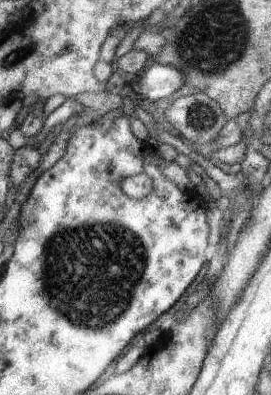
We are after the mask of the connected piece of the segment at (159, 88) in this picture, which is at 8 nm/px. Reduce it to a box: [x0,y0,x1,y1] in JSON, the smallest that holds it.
[135,64,186,102]

